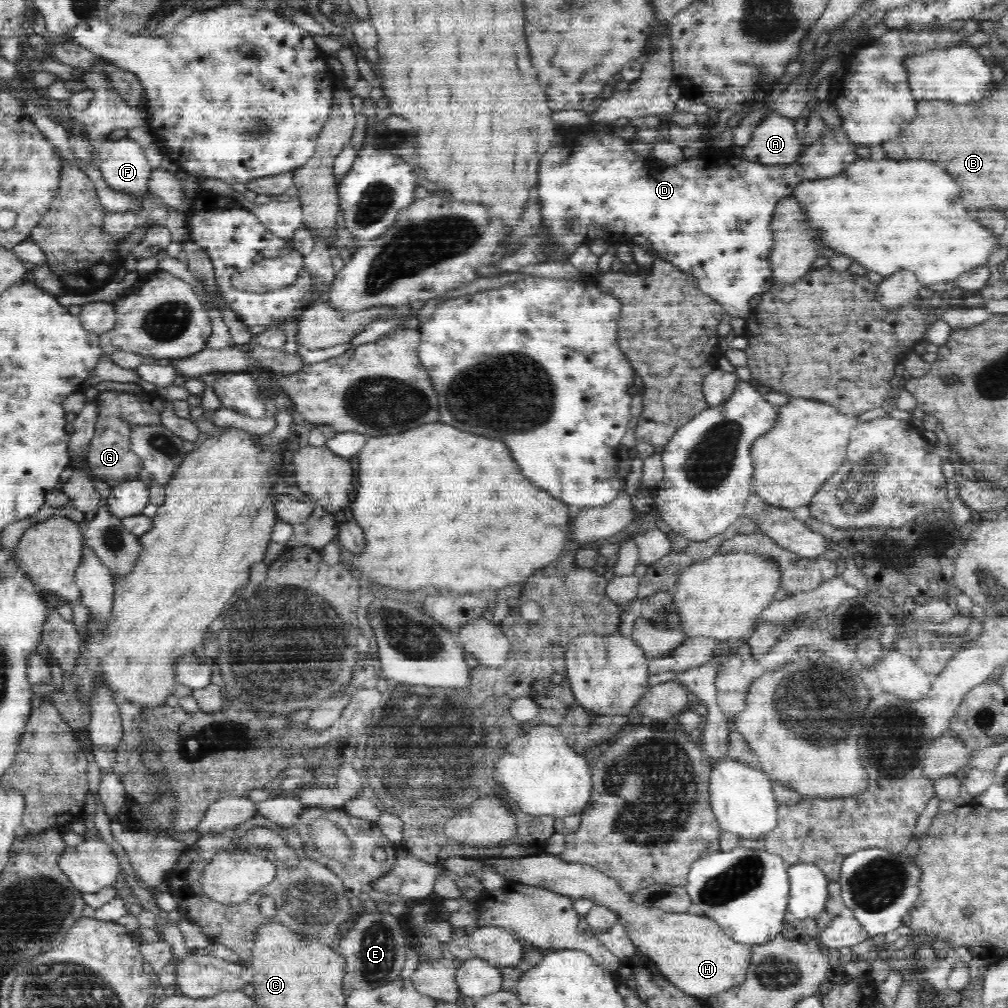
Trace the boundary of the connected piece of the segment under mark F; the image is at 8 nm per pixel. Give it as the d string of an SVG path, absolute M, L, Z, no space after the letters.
M123 137L118 140L106 140L100 145L100 150L97 150L99 156L99 168L103 175L105 185L112 189L114 193L122 193L130 197L136 205L140 205L142 209L147 208L149 197L148 180L152 169L146 158L146 153L139 142L128 137Z

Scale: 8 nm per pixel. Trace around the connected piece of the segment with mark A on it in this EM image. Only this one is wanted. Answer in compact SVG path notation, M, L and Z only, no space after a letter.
M770 111L758 123L750 142L743 146L742 156L747 162L763 166L789 165L798 161L800 150L802 146L796 137L795 119Z

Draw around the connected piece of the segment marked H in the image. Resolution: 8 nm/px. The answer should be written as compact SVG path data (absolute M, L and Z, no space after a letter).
M536 854L520 860L489 857L482 859L509 881L551 890L556 894L576 898L591 898L597 905L605 906L618 917L626 936L639 952L659 970L659 973L682 992L695 997L709 997L744 982L751 965L751 945L736 942L724 933L715 919L692 912L668 912L656 907L634 903L624 892L619 881L602 874L593 866L567 862L554 854Z

